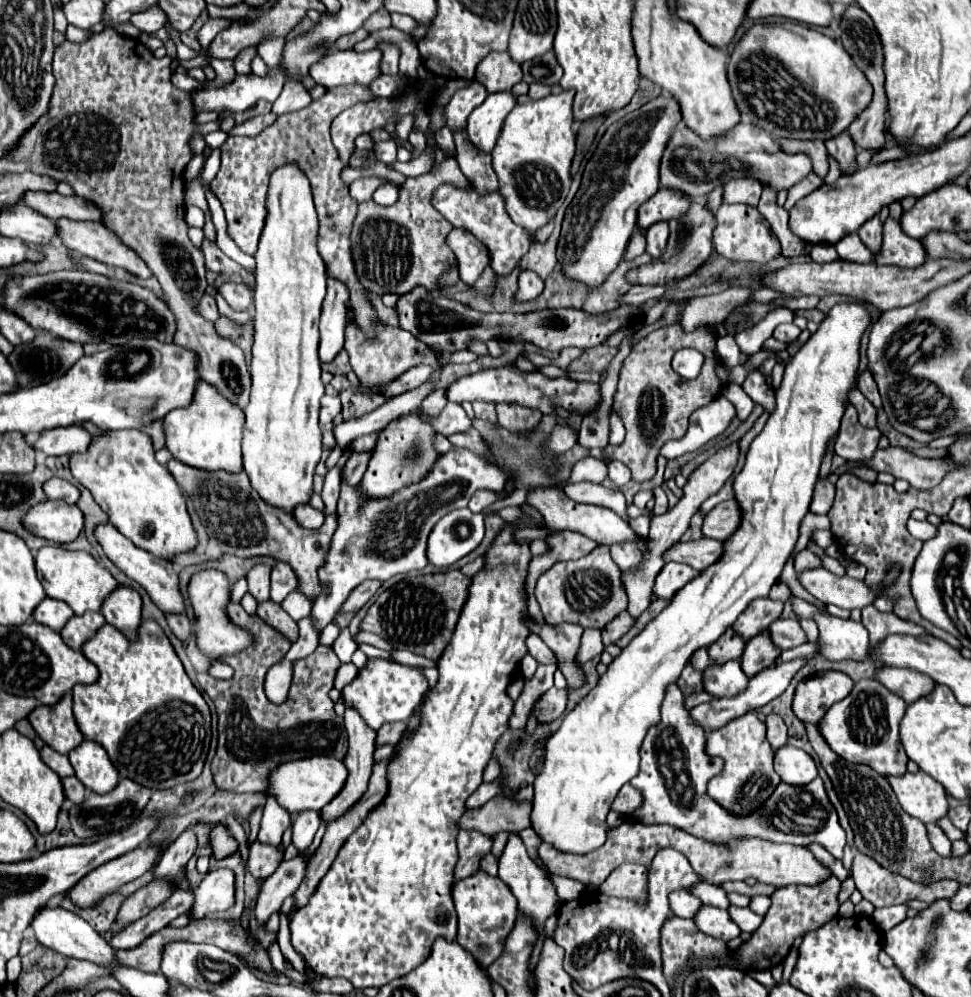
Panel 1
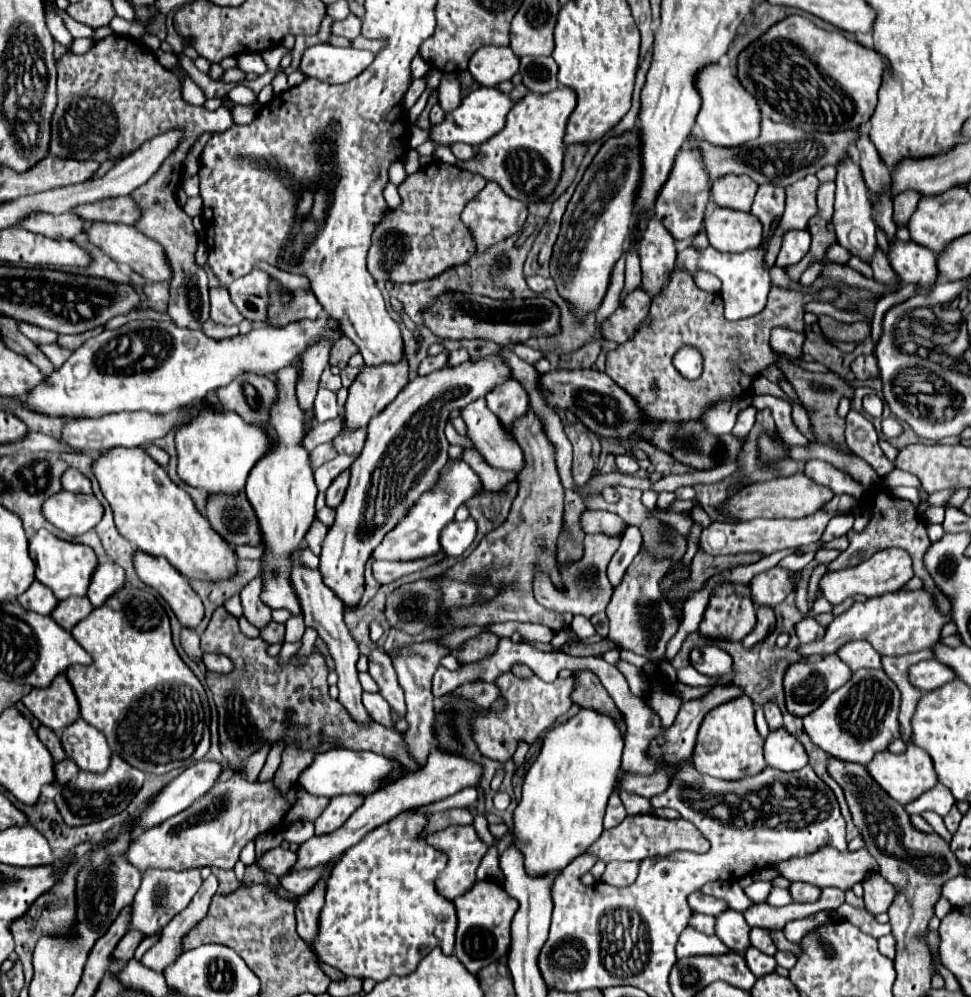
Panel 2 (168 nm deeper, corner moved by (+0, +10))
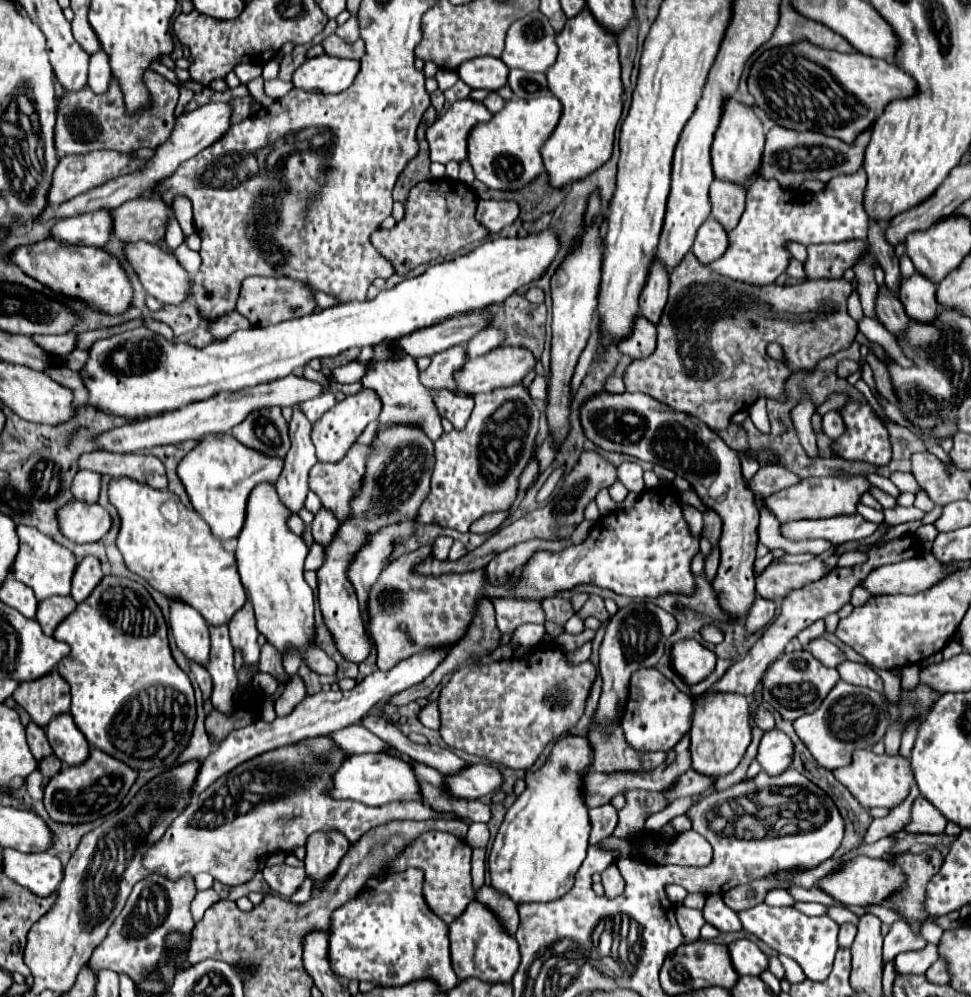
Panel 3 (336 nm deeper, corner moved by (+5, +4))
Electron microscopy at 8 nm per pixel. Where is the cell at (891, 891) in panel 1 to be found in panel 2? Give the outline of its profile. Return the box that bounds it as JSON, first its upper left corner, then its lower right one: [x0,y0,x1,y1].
[863,872,897,914]

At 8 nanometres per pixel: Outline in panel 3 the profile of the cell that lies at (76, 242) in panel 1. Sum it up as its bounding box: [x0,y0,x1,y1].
[126,242,190,304]

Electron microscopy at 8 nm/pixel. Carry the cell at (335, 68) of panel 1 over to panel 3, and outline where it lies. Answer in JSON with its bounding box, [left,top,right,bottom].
[294,54,360,94]

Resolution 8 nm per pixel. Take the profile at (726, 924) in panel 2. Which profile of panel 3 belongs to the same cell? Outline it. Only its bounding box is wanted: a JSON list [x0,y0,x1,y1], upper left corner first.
[730,940,768,976]

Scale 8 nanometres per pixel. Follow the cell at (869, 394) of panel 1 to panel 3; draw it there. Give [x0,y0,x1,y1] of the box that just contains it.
[836,360,858,378]

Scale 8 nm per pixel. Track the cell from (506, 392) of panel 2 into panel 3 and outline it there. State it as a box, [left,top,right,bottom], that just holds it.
[418,384,540,532]

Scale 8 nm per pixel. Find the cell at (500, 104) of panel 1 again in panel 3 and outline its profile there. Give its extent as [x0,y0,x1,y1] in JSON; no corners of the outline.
[426,98,492,164]

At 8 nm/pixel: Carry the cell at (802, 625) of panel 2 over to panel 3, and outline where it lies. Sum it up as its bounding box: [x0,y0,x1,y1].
[808,638,846,668]

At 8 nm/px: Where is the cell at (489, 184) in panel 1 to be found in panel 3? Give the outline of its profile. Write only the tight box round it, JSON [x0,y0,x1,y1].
[476,200,518,232]

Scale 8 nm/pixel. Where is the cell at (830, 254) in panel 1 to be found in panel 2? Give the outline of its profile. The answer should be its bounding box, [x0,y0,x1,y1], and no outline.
[827,244,849,264]

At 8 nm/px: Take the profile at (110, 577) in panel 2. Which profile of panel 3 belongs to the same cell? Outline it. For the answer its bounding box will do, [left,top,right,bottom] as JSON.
[70,556,104,602]

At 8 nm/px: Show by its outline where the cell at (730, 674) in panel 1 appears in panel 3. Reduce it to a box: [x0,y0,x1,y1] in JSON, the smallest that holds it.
[670,640,716,684]

